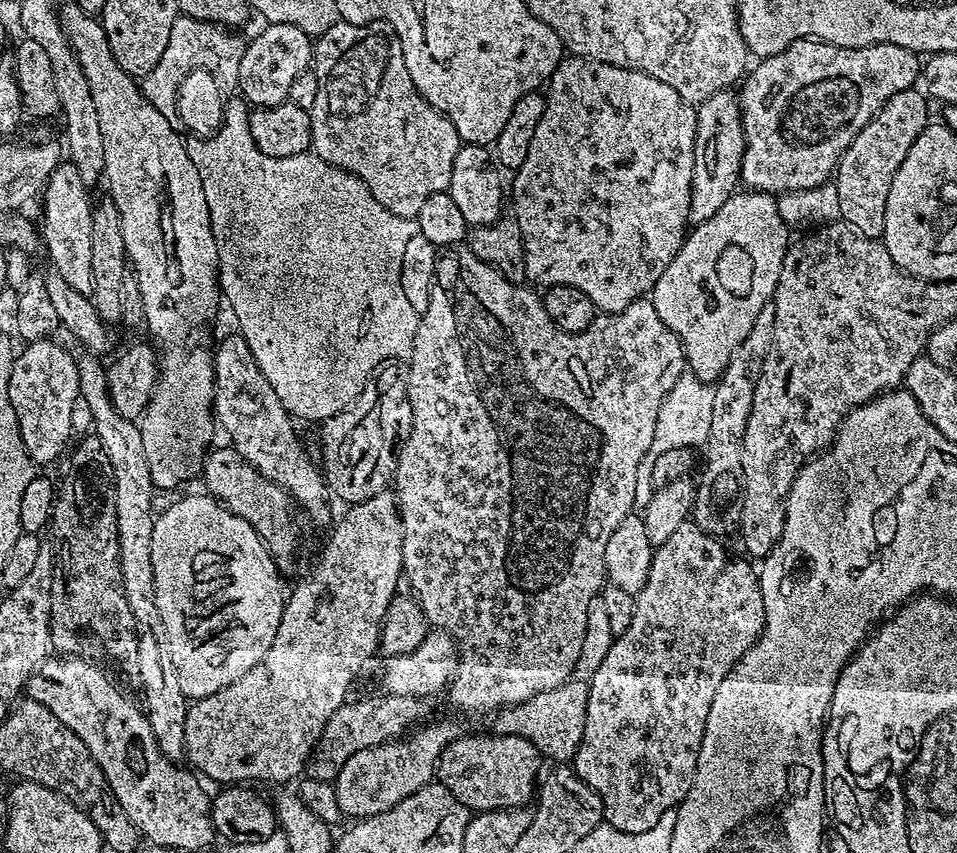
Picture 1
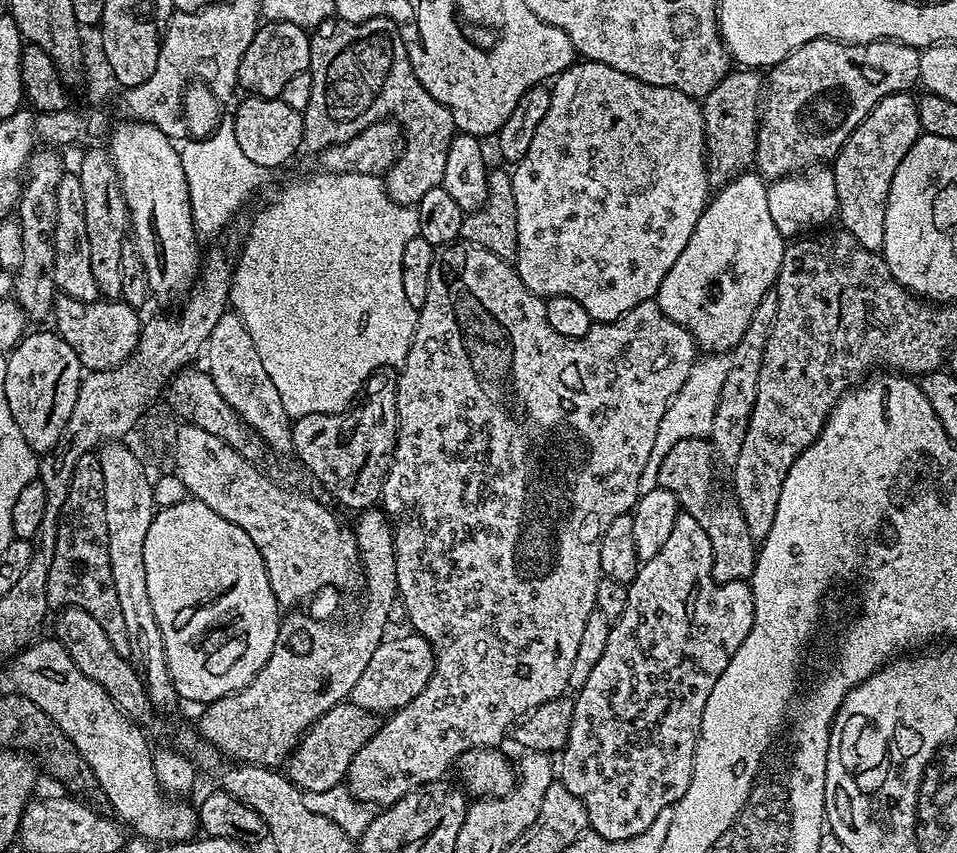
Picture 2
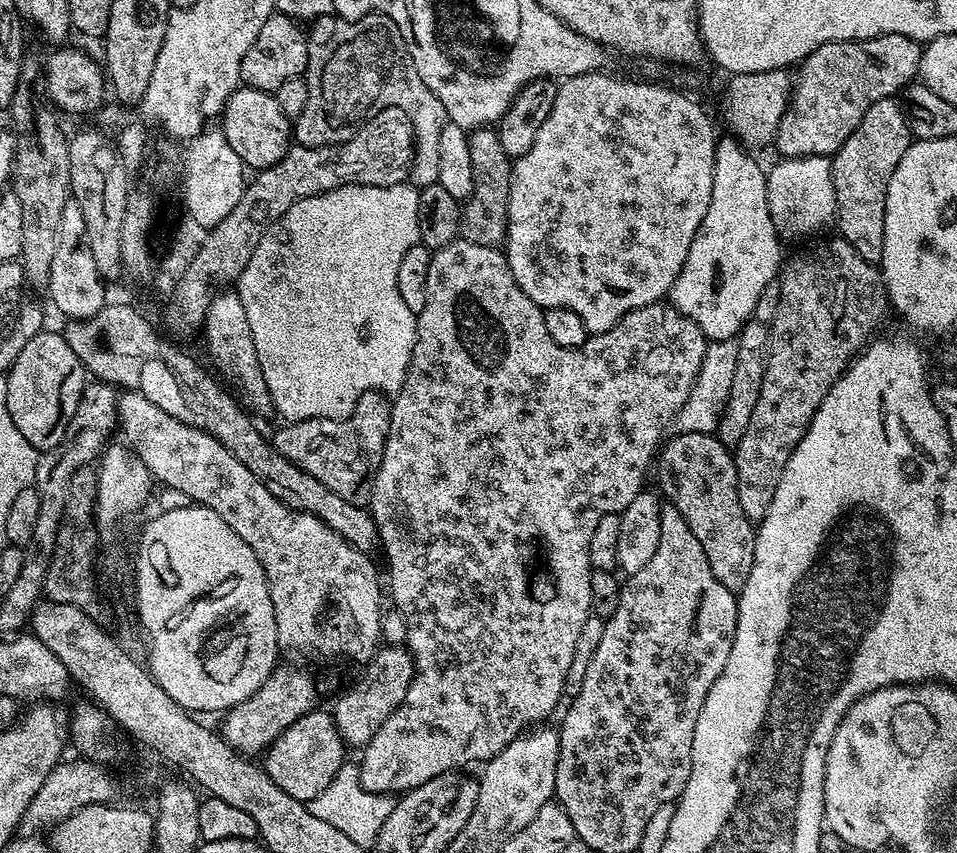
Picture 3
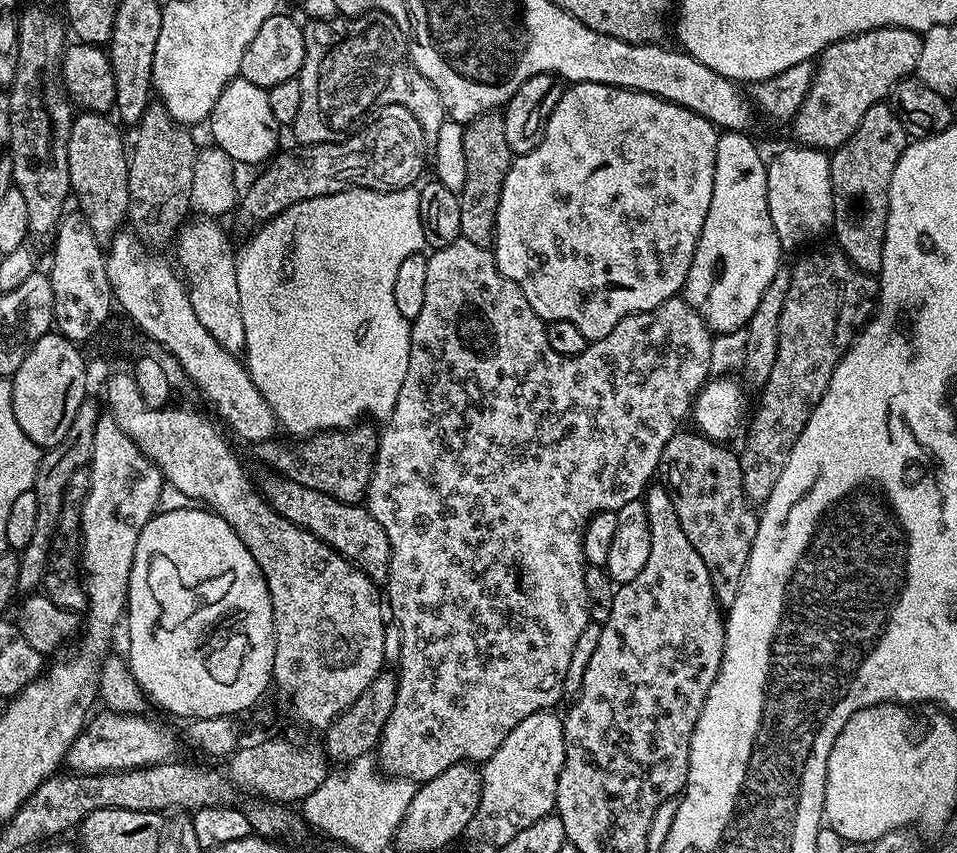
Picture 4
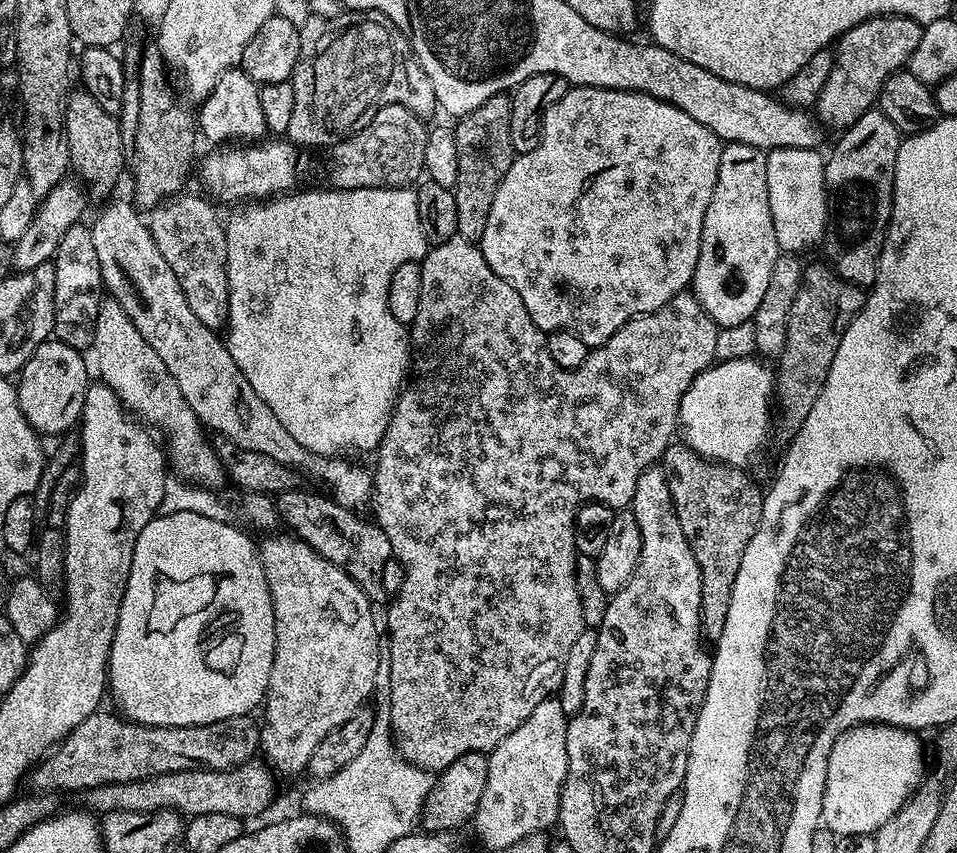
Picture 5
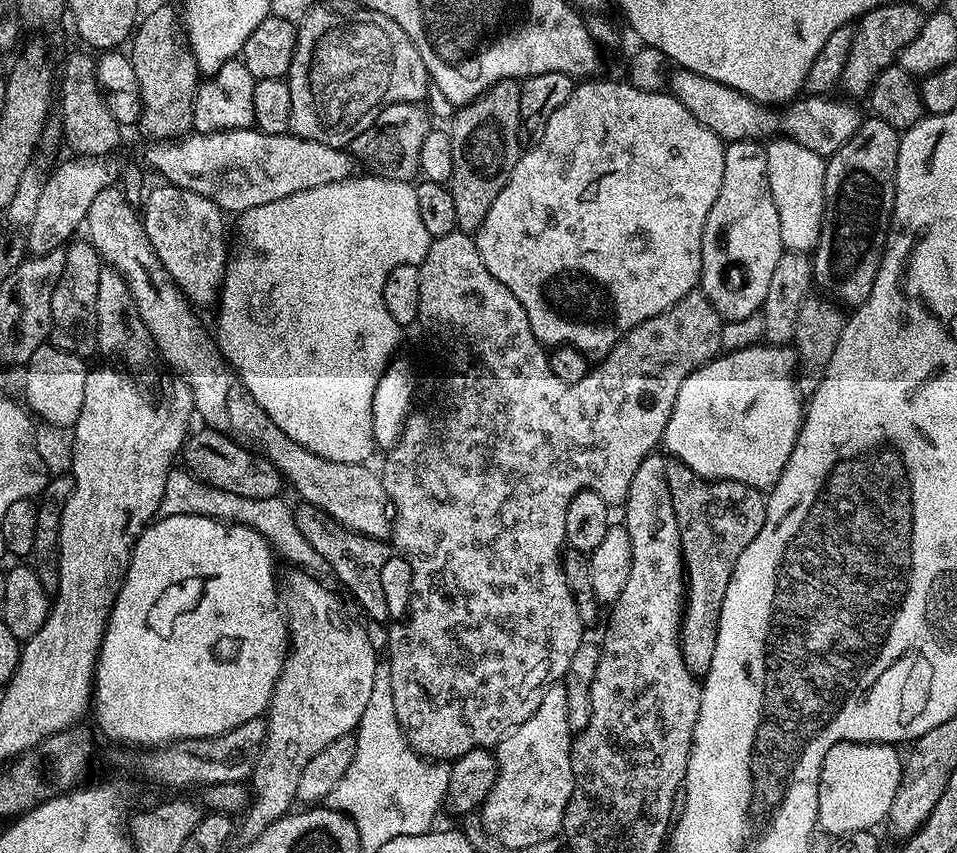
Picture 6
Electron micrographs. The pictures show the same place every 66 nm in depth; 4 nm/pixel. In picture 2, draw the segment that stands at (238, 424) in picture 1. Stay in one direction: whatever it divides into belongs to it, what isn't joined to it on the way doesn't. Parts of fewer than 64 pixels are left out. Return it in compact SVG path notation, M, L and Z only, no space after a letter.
M228 310L210 330L210 338L206 345L208 364L206 371L218 386L218 394L226 398L226 402L239 414L247 428L252 429L257 437L269 449L276 452L292 452L292 422L293 417L286 414L286 406L282 406L282 398L274 382L270 382L270 374L262 367L262 358L258 358L258 350L250 338L250 330L235 312Z

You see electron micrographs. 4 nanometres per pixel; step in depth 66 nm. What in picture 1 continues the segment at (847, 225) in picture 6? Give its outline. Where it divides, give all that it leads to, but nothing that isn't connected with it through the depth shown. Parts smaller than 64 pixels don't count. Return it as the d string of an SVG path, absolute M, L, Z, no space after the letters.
M916 86L894 94L894 98L887 100L878 110L878 114L874 114L874 118L870 118L870 122L866 122L866 126L858 130L854 142L850 142L850 146L842 154L840 165L834 173L840 220L861 232L863 236L880 238L884 235L886 198L890 198L890 182L894 182L894 174L898 174L898 166L906 162L906 154L910 154L910 146L914 146L918 134L922 134L922 130L930 123L928 104L930 105L929 97Z

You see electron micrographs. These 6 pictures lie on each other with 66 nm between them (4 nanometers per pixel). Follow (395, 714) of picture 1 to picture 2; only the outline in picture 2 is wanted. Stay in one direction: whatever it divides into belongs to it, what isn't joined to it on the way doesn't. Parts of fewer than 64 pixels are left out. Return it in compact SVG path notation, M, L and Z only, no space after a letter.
M351 702L335 704L330 710L322 714L304 733L300 743L296 745L291 756L286 761L286 775L301 792L306 791L324 791L330 790L331 787L338 787L347 777L350 762L354 762L354 754L370 742L370 738L375 736L376 731L380 729L381 721L373 713L367 712L365 708L359 708L358 705Z

